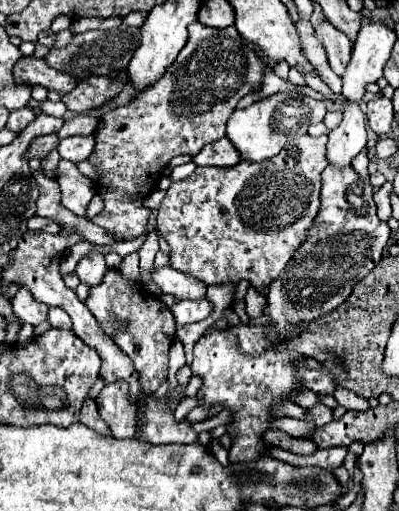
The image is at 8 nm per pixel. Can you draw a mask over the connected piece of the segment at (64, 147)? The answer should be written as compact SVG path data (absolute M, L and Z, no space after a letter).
M75 135L75 137L61 139L57 151L59 151L61 159L79 163L79 161L85 161L85 159L91 155L93 147L95 147L95 137L93 137L93 135L87 135L87 137Z

